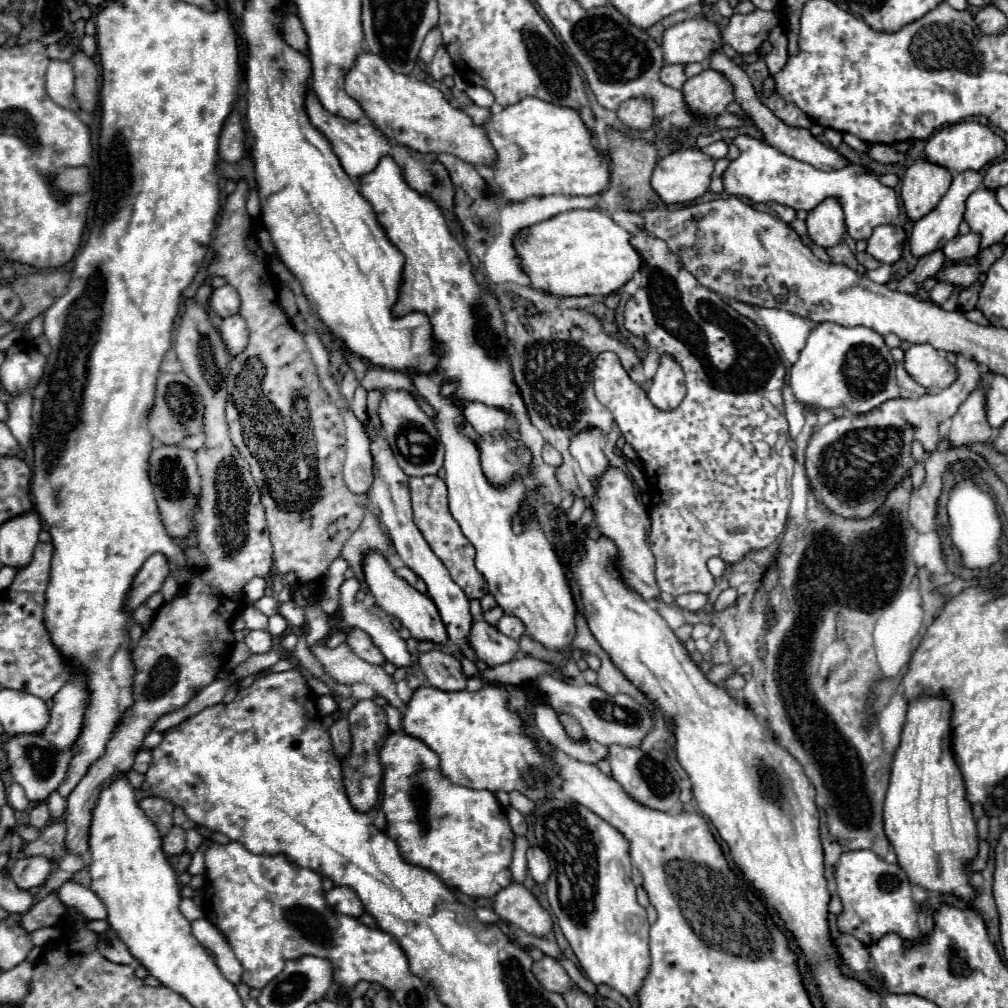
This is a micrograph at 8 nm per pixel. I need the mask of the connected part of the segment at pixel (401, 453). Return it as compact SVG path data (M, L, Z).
M384 390L384 398L380 402L380 420L384 428L384 436L394 452L398 466L406 476L430 476L442 468L444 448L438 440L438 432L434 428L432 418L428 418L416 400L406 390Z

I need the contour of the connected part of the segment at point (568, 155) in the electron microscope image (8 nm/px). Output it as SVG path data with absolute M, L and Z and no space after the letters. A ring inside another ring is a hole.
M522 98L520 102L502 108L502 112L492 114L486 124L488 138L498 152L498 160L494 166L494 182L498 186L500 200L518 202L528 196L544 196L544 194L566 194L566 196L590 196L600 194L612 178L612 162L606 152L600 152L592 144L592 132L582 122L578 110L552 104L540 98Z

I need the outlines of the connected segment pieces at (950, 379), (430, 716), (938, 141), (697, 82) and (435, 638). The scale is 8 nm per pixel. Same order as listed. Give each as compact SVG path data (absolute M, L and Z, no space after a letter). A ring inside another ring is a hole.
M914 344L904 356L906 372L924 388L948 388L958 378L958 370L930 344Z
M422 686L406 704L402 730L420 738L440 758L440 770L454 784L490 790L522 792L530 800L548 800L562 790L564 778L552 752L540 750L540 742L526 734L526 720L508 708L508 688L484 686L478 692L444 692Z
M958 122L944 126L934 136L930 136L926 142L924 156L926 160L944 166L950 172L964 172L964 170L982 170L1004 152L1006 152L1004 140L998 134L994 134L988 126L982 126L978 122Z
M706 68L700 74L688 78L682 92L694 114L704 114L710 118L724 112L726 106L734 100L732 82L722 72L712 68Z
M370 550L364 554L362 558L362 572L364 572L364 580L368 584L370 594L374 596L376 604L388 612L390 616L398 618L402 622L402 626L406 626L412 634L412 638L416 640L432 640L436 644L442 644L448 640L446 628L440 620L440 612L436 608L436 604L422 592L416 592L416 588L412 588L404 578L396 576L396 572L392 570L392 566L388 564L388 560L378 552L378 550Z

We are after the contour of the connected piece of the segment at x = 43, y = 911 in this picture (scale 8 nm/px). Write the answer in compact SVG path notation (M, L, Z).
M48 894L44 900L40 900L38 904L34 904L24 916L22 916L22 922L20 926L26 930L26 932L32 932L32 930L38 930L42 926L58 926L56 920L60 920L60 916L64 916L64 912L70 912L64 904L58 902L56 894Z

